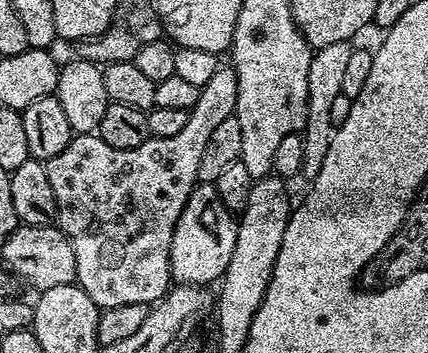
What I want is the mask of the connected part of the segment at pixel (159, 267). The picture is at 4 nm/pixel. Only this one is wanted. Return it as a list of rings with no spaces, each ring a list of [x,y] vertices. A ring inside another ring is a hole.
[[[223,63],[200,88],[197,103],[188,112],[185,127],[181,127],[177,135],[151,137],[141,143],[141,147],[114,149],[95,133],[80,133],[72,136],[69,147],[65,147],[61,155],[53,155],[53,159],[46,162],[53,199],[57,199],[57,227],[69,239],[77,259],[75,281],[100,310],[125,307],[125,303],[150,307],[162,301],[172,288],[171,244],[177,219],[199,181],[201,155],[205,143],[209,143],[209,135],[213,135],[213,127],[219,126],[221,119],[232,117],[236,103],[237,75],[230,64]]]

